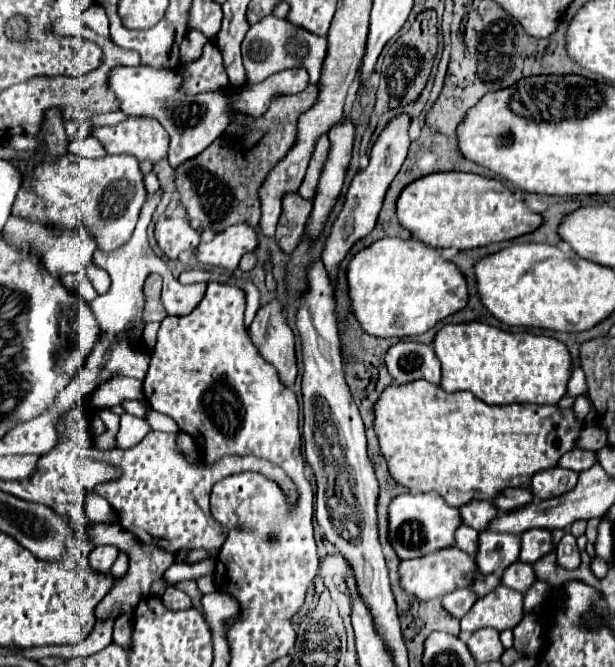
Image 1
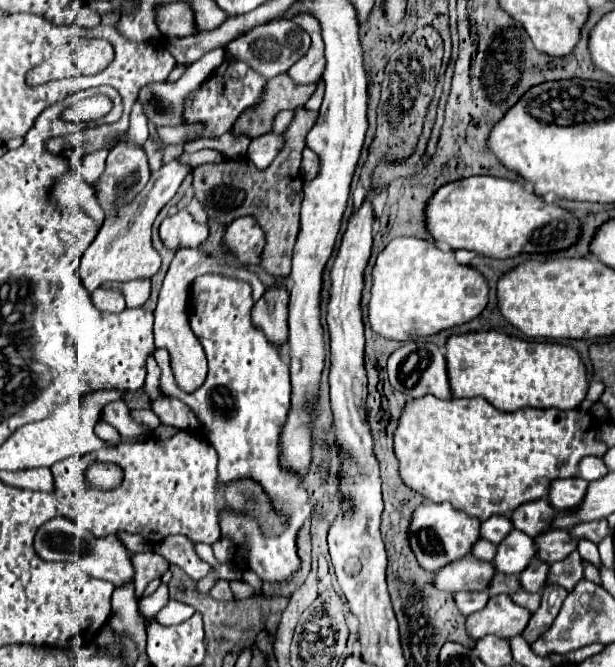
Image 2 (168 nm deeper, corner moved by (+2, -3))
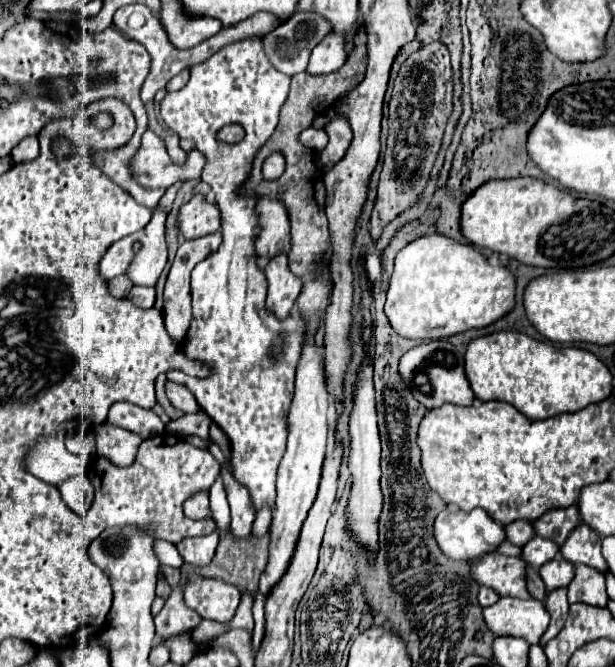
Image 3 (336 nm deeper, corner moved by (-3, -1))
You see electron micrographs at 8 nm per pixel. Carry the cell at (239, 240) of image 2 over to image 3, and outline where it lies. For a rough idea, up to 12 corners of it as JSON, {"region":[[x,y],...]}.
{"region":[[277,200],[255,206],[259,258],[289,252],[289,218]]}

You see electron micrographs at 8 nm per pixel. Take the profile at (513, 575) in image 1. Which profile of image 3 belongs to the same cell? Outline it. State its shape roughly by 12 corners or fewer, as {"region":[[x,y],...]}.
{"region":[[553,558],[539,568],[547,590],[567,586],[573,564]]}

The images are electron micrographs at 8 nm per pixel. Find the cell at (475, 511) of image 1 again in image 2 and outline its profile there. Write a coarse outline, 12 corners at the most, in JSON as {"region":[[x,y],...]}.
{"region":[[492,516],[480,524],[482,538],[500,544],[512,530],[508,516]]}

